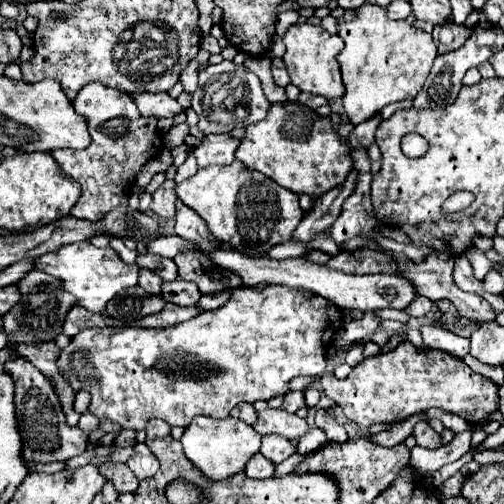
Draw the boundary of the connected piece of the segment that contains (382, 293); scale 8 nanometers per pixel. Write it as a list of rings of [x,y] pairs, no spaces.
[[[219,249],[219,253],[207,253],[215,265],[225,267],[241,277],[245,287],[255,287],[259,283],[273,283],[273,285],[287,285],[297,289],[309,289],[313,293],[319,293],[327,301],[339,305],[341,309],[359,309],[359,311],[377,311],[377,309],[407,309],[413,299],[417,297],[417,291],[413,283],[407,277],[393,277],[393,275],[347,275],[337,269],[327,269],[327,265],[317,265],[307,259],[271,259],[271,257],[243,257],[241,253],[235,253],[233,249]]]

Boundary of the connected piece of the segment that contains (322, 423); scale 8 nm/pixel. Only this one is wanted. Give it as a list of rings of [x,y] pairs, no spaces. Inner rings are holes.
[[[323,409],[317,411],[315,415],[315,425],[327,435],[327,441],[331,443],[345,443],[347,441],[347,431],[343,425],[339,425],[331,415],[327,415]]]

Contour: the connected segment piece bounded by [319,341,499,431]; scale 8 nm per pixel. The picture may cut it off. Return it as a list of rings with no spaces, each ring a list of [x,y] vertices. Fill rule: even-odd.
[[[409,341],[389,353],[363,359],[345,381],[339,381],[329,371],[319,383],[325,395],[343,409],[343,415],[363,431],[375,423],[399,423],[431,407],[455,413],[469,423],[483,421],[483,417],[491,417],[499,409],[493,381],[471,371],[459,357],[439,349],[417,349]]]

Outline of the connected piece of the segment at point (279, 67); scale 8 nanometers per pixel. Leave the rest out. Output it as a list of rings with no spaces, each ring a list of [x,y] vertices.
[[[275,57],[275,59],[273,59],[271,75],[273,75],[275,85],[279,85],[279,87],[289,85],[289,75],[287,75],[287,69],[285,69],[285,63],[283,63],[283,59],[281,59],[281,57]]]

